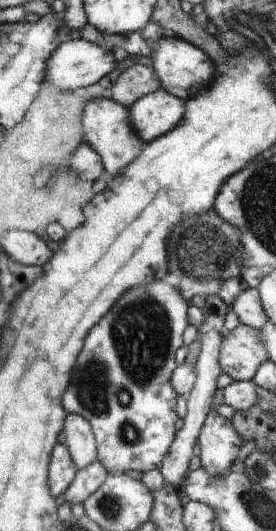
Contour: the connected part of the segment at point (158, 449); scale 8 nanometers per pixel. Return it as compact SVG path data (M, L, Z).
M161 278L145 288L133 288L113 310L109 318L89 334L85 350L77 358L77 370L73 370L73 386L65 392L65 410L88 419L95 432L101 466L109 474L128 470L149 472L160 468L175 436L175 388L169 384L171 372L175 372L175 352L183 345L183 333L189 326L188 304L180 290Z

